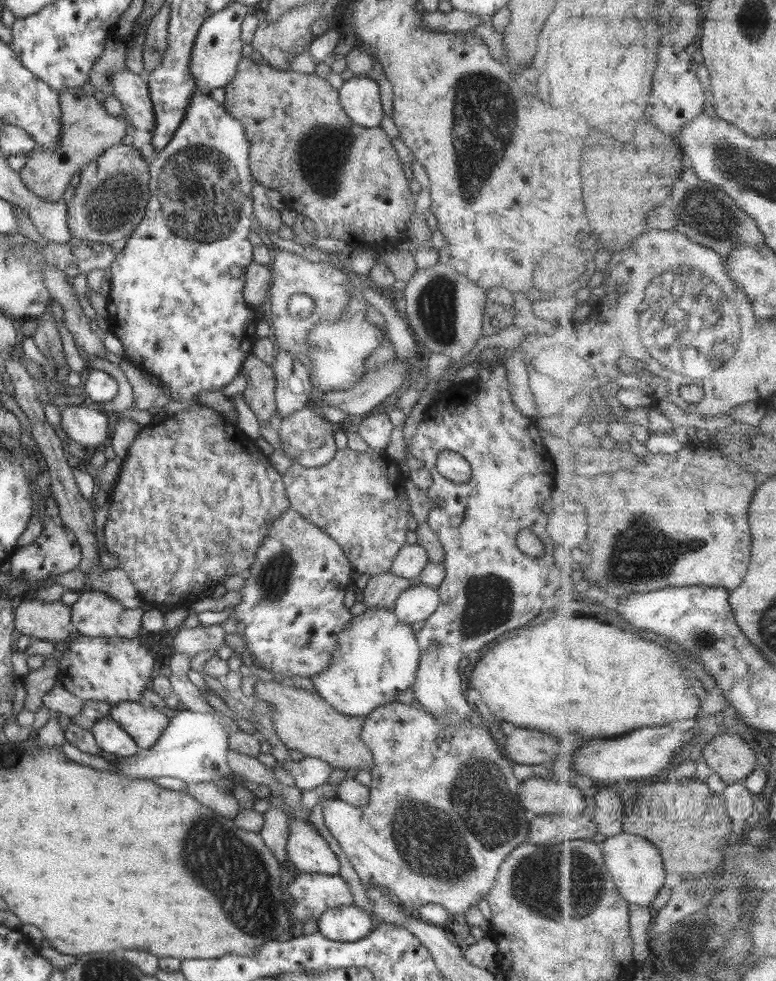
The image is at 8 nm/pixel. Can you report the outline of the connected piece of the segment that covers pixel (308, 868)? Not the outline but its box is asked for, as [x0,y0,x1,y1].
[286,817,339,875]

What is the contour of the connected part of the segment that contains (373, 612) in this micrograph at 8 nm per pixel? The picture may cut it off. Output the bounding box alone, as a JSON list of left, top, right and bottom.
[311,607,420,716]

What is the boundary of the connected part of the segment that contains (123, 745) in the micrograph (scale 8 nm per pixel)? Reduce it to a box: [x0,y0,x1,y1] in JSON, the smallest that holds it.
[90,717,136,758]

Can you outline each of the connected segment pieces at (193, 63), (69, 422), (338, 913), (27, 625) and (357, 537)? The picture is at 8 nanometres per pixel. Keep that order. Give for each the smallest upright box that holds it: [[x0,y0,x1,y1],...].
[[189,2,250,95],[59,403,107,449],[316,905,373,942],[14,600,76,644],[282,447,411,576]]

